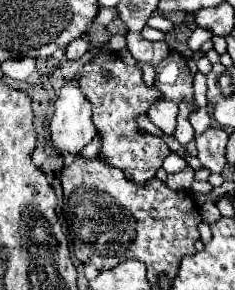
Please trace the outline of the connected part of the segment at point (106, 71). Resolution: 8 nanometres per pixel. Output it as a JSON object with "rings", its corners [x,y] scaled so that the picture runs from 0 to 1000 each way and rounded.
{"rings":[[[409,176],[391,210],[366,217],[332,252],[332,293],[391,355],[391,424],[434,479],[417,541],[460,569],[519,583],[528,603],[570,631],[621,631],[647,617],[732,521],[681,472],[604,459],[579,403],[621,397],[638,362],[689,341],[689,321],[664,300],[621,300],[604,279],[604,245],[579,224],[536,224],[511,183],[485,176]]]}

